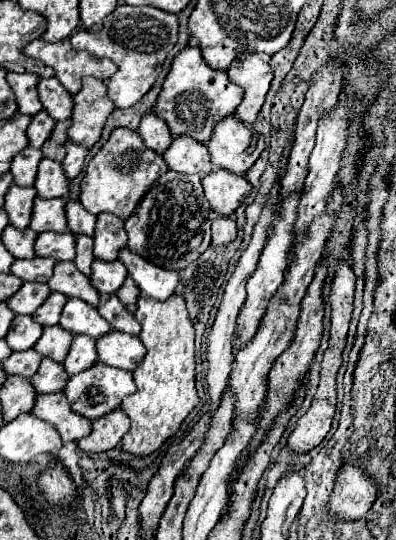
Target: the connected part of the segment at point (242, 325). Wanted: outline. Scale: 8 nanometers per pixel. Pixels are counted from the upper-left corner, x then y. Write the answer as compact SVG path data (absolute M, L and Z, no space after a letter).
M301 190L297 192L291 192L285 200L283 200L283 206L281 206L281 218L273 224L273 230L269 234L269 242L267 246L263 248L263 254L259 258L259 264L257 264L257 270L255 270L255 276L251 276L251 280L247 282L247 300L243 304L243 310L239 312L237 316L237 330L235 330L235 340L233 340L233 346L239 350L243 348L243 344L247 344L247 340L251 336L255 336L257 328L259 328L259 320L263 318L263 312L267 308L267 300L271 300L271 296L275 294L275 290L283 284L285 280L285 272L287 272L287 258L289 258L289 252L293 248L293 236L295 236L295 222L297 222L297 206L299 206L299 200L301 200Z

